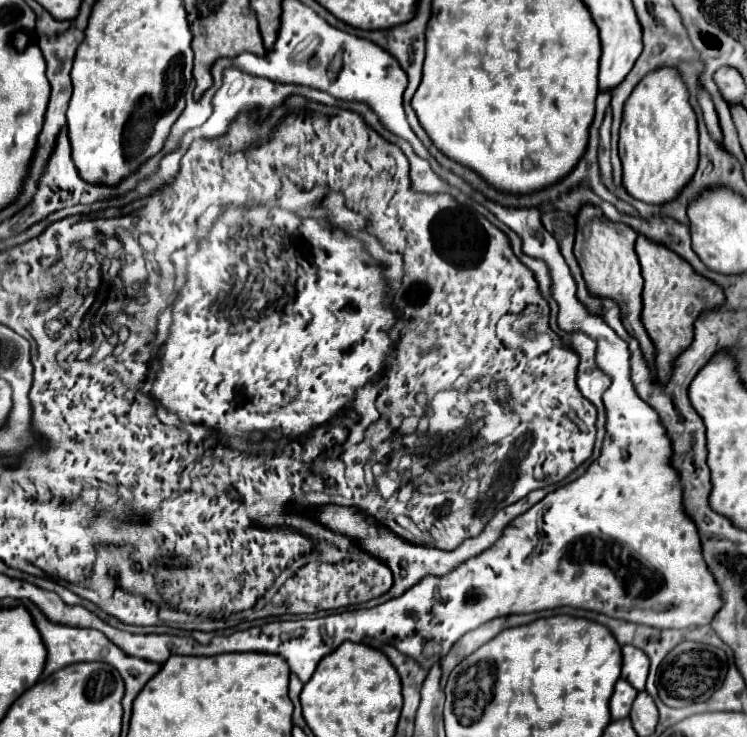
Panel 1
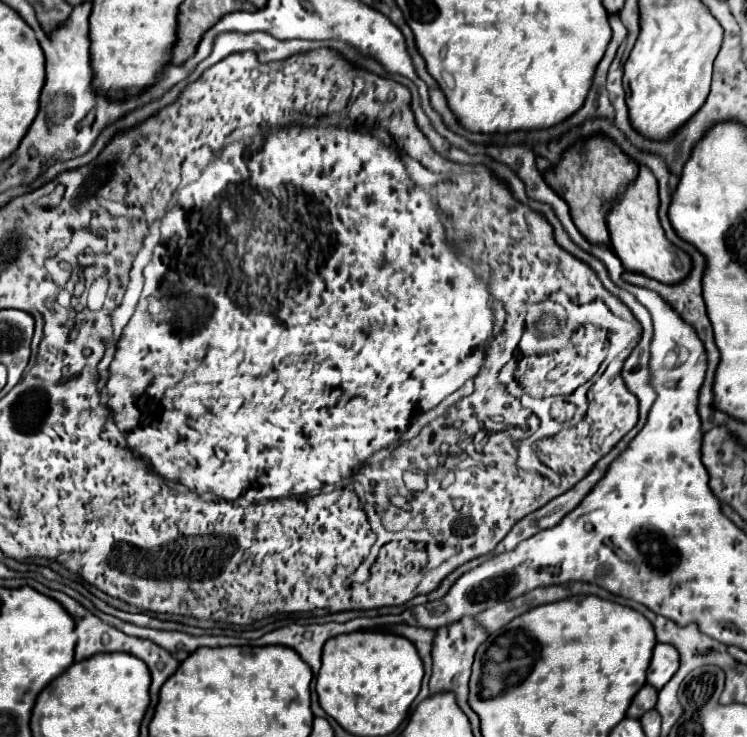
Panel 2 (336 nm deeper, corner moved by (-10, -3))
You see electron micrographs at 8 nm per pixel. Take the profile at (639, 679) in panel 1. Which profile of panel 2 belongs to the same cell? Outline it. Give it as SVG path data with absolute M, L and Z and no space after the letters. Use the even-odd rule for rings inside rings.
M658 643L654 647L652 663L648 669L648 683L656 689L662 689L674 677L678 667L680 667L680 653L676 651L676 647Z

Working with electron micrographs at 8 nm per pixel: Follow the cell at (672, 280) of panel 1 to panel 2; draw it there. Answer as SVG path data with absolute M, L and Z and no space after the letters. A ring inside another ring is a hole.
M640 165L638 179L634 179L630 185L626 185L620 195L616 197L616 203L612 205L612 211L606 215L610 239L614 253L624 263L628 271L644 273L648 277L654 277L662 283L678 283L690 273L690 257L674 247L658 221L658 183L652 171L648 167Z

